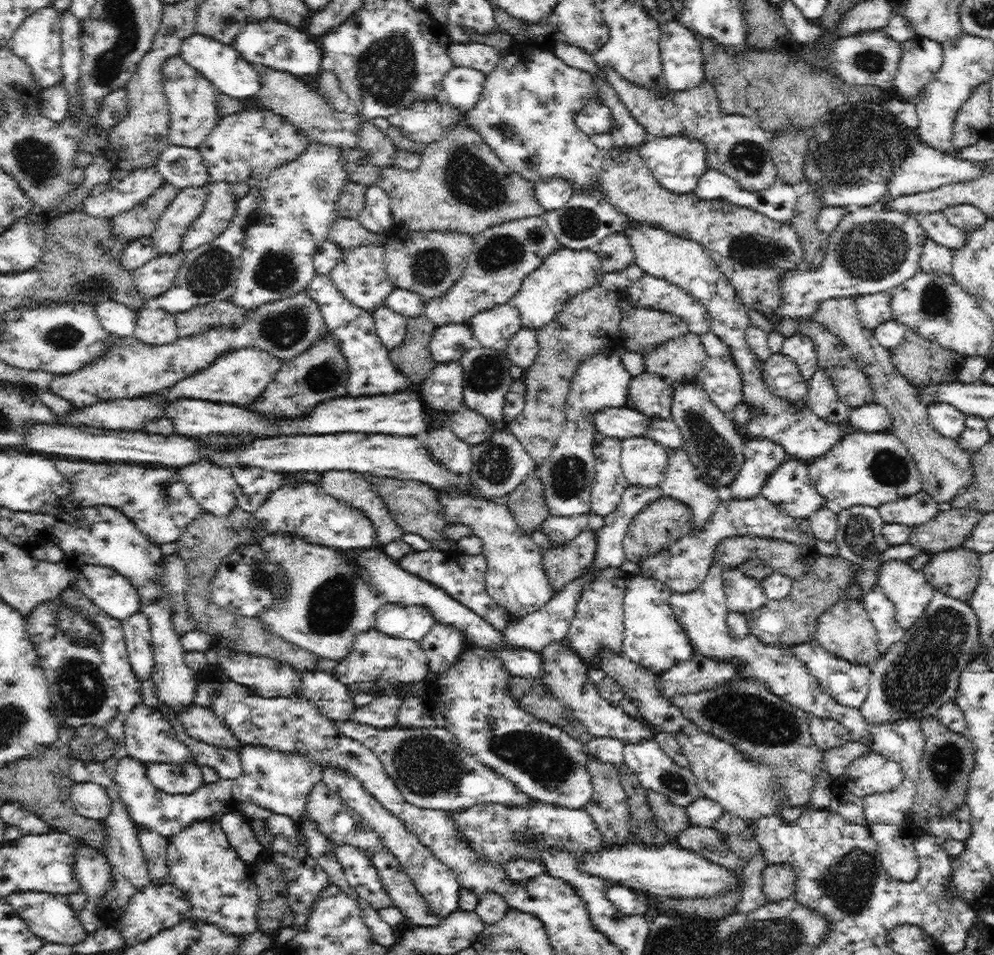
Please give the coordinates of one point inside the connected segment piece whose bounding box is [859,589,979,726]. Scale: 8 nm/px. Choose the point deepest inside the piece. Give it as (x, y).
(921, 673)

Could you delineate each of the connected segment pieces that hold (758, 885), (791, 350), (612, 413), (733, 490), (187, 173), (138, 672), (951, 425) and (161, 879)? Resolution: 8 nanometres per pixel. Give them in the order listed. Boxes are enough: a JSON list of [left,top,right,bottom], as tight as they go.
[[736,849,768,914],[781,333,818,382],[592,405,649,439],[728,438,790,498],[155,146,210,188],[121,612,155,681],[927,403,967,441],[137,825,168,884]]

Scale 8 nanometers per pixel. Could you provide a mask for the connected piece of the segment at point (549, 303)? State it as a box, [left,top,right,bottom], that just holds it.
[510,248,603,329]

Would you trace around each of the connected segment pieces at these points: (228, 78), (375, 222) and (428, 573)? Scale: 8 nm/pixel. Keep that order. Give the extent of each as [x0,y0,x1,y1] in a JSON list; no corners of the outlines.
[[179,34,261,98],[357,185,394,235],[398,550,509,630]]

